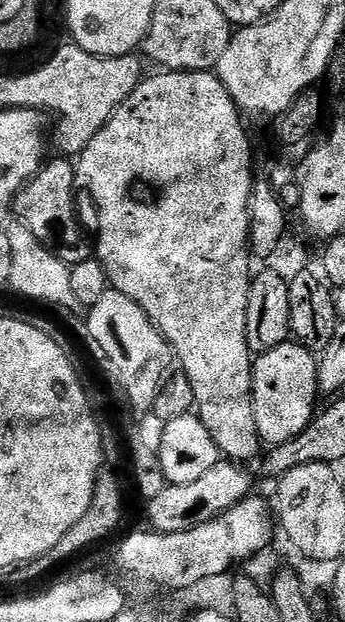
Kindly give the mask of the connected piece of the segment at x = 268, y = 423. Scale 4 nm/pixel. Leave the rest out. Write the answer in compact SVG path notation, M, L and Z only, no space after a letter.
M291 340L272 352L257 355L253 364L252 400L259 439L270 448L296 440L296 436L300 436L316 417L314 405L320 401L318 358L305 346Z

